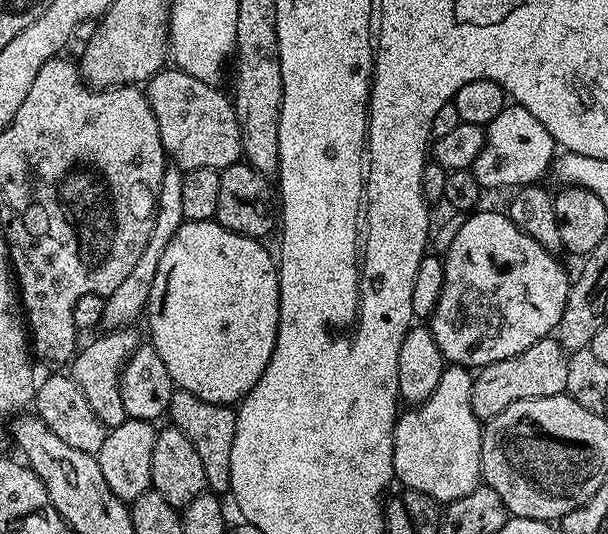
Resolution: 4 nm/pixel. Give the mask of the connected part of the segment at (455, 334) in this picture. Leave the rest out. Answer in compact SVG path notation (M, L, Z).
M476 209L468 213L467 218L459 226L459 231L451 238L451 243L447 246L447 254L443 258L445 268L445 284L441 288L441 296L437 300L437 308L431 314L429 325L433 332L433 340L437 340L437 348L442 352L444 359L448 363L465 366L468 368L482 368L489 364L497 364L497 360L505 360L509 356L517 356L517 352L525 352L525 348L533 348L542 338L548 337L558 327L561 320L561 312L565 308L567 291L569 289L569 277L563 271L561 263L555 259L556 255L550 250L546 250L537 240L533 240L517 224L513 224L506 213L495 210Z

